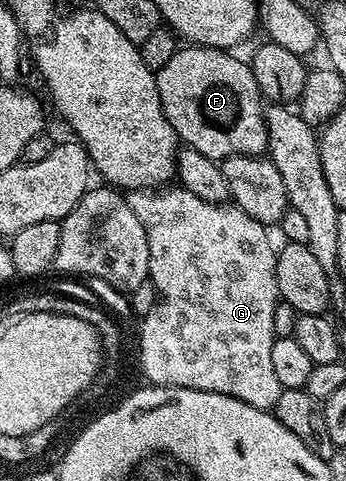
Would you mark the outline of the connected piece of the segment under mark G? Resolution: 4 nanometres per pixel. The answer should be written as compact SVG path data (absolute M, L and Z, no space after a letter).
M180 185L132 191L126 195L126 203L136 213L140 225L144 225L144 233L148 237L148 253L150 254L149 282L154 284L160 300L141 320L142 336L138 339L138 359L142 362L143 373L146 374L145 382L155 387L183 387L208 393L220 393L244 401L261 411L273 412L276 401L281 397L283 390L280 381L276 381L276 372L272 370L272 345L275 341L273 313L276 312L280 296L276 285L276 247L275 244L270 244L271 232L263 223L248 217L248 213L244 213L229 202L200 201L200 197L196 197L196 193L188 193Z

